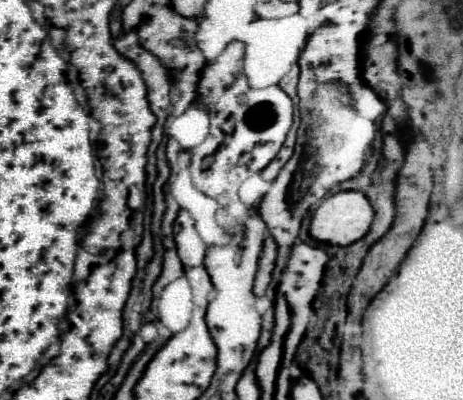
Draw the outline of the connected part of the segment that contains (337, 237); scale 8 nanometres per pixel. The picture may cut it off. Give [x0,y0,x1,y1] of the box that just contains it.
[311,191,373,245]

